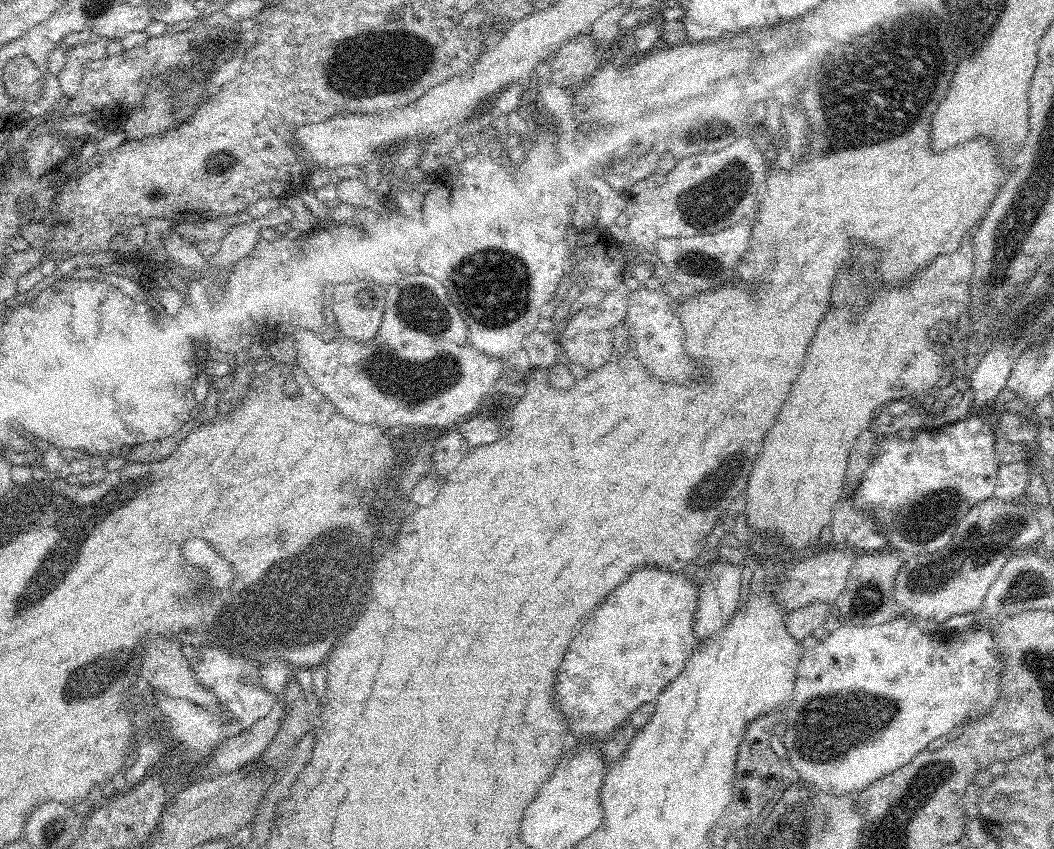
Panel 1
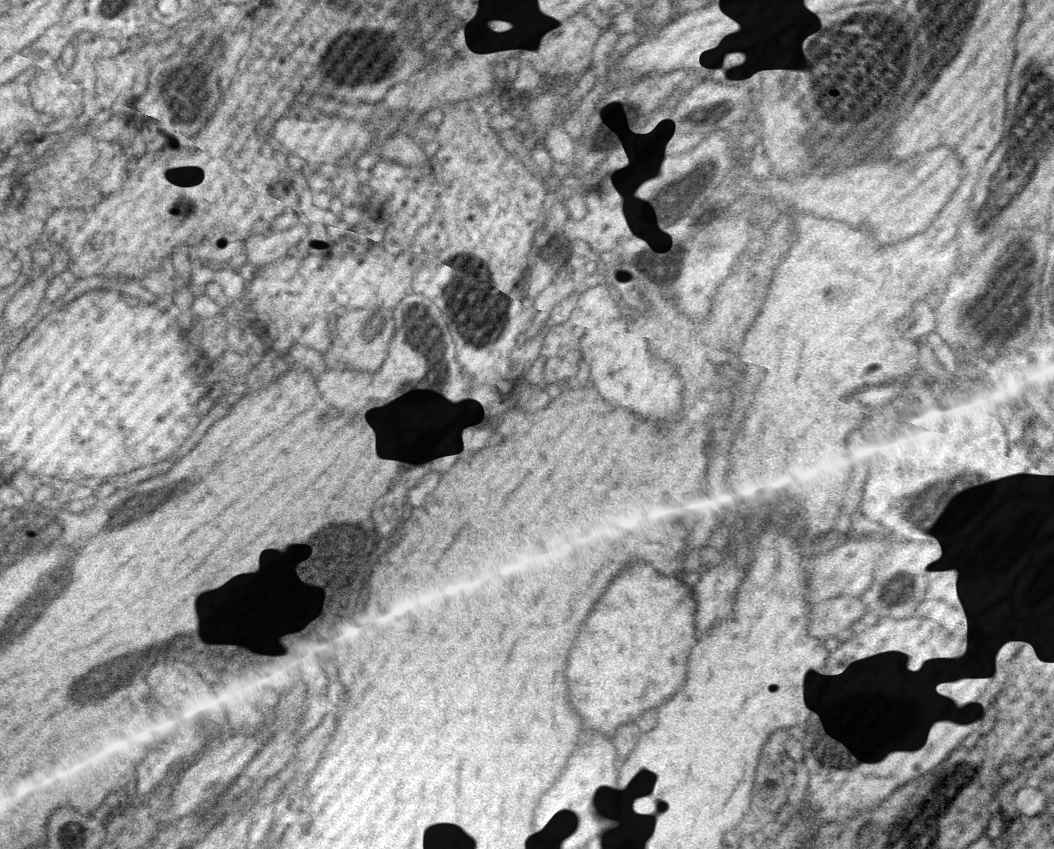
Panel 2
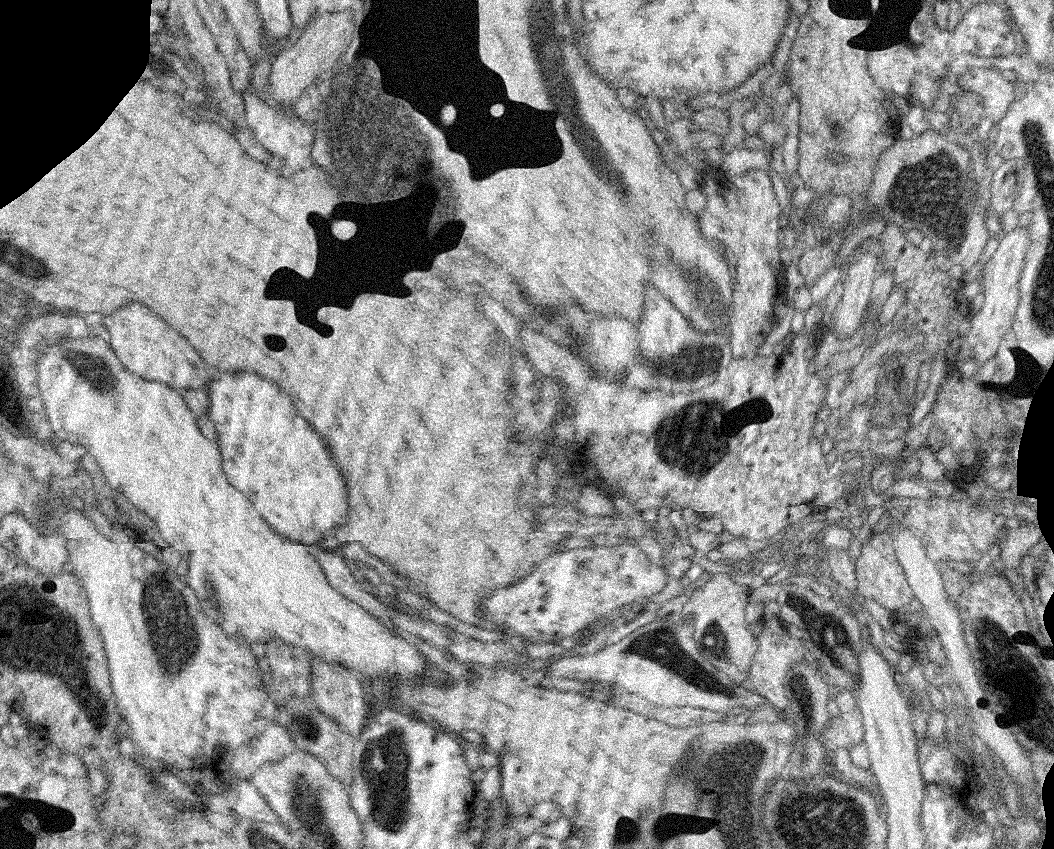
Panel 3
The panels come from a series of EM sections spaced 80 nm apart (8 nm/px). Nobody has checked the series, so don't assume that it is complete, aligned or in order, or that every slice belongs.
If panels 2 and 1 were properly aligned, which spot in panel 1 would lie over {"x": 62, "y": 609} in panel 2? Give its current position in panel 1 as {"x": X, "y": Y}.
{"x": 66, "y": 592}

